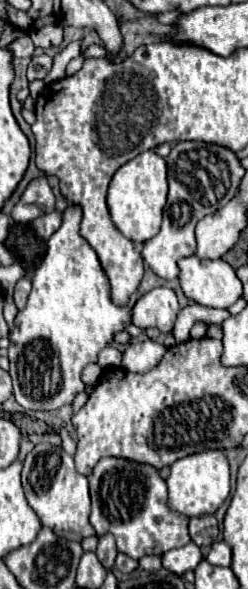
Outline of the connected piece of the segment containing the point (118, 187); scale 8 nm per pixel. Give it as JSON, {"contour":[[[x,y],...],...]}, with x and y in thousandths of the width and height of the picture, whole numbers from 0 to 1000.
{"contour":[[[621,255],[556,261],[540,272],[484,282],[444,309],[427,343],[435,343],[435,357],[460,384],[540,414],[581,414],[589,407],[621,404],[653,377],[669,329],[677,329],[677,312],[669,312],[661,268],[645,268]]]}

